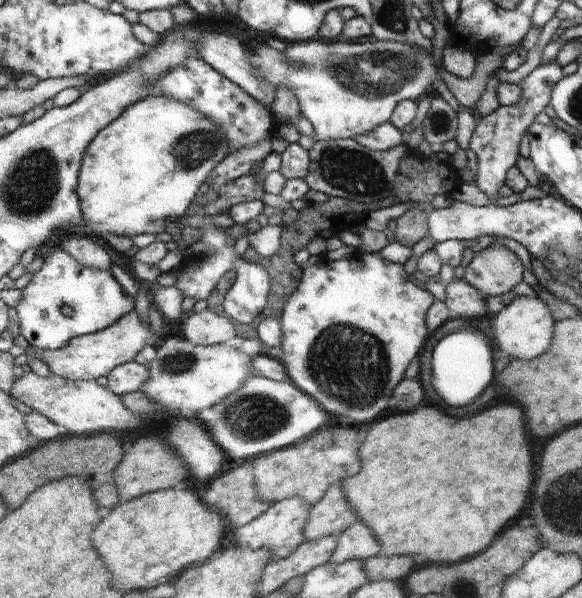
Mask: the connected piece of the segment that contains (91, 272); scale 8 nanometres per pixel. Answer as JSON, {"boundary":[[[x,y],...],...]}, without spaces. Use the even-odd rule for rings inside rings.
{"boundary":[[[57,249],[34,274],[16,308],[20,332],[31,346],[55,350],[66,347],[75,337],[105,331],[122,316],[129,315],[134,306],[135,299],[115,280],[109,269],[84,265],[65,249]]]}

